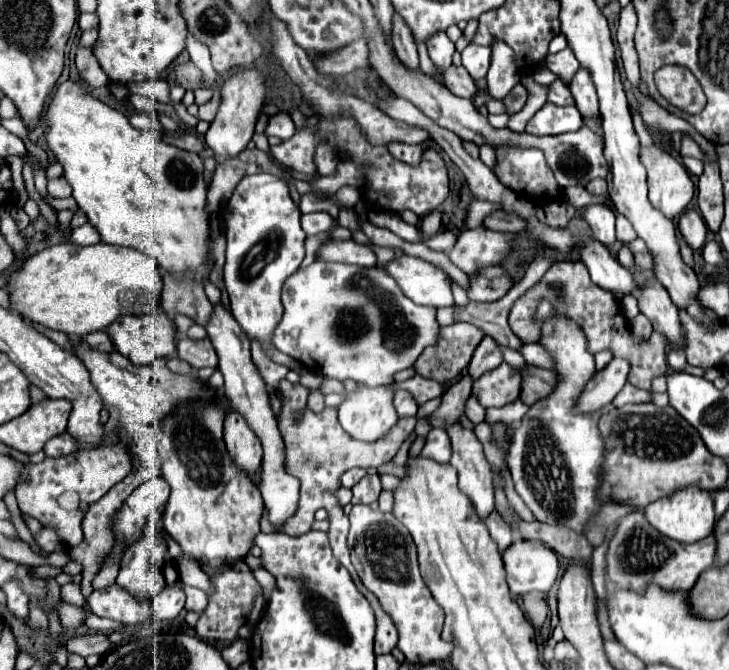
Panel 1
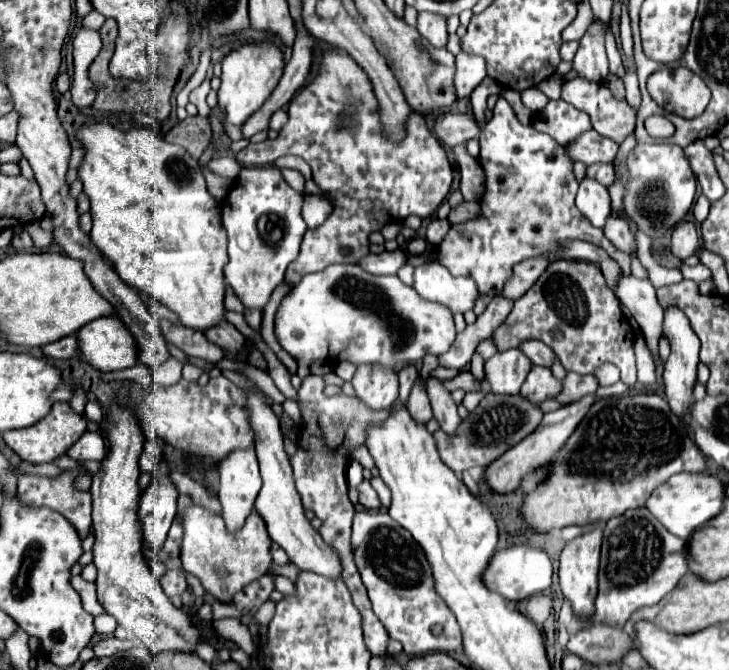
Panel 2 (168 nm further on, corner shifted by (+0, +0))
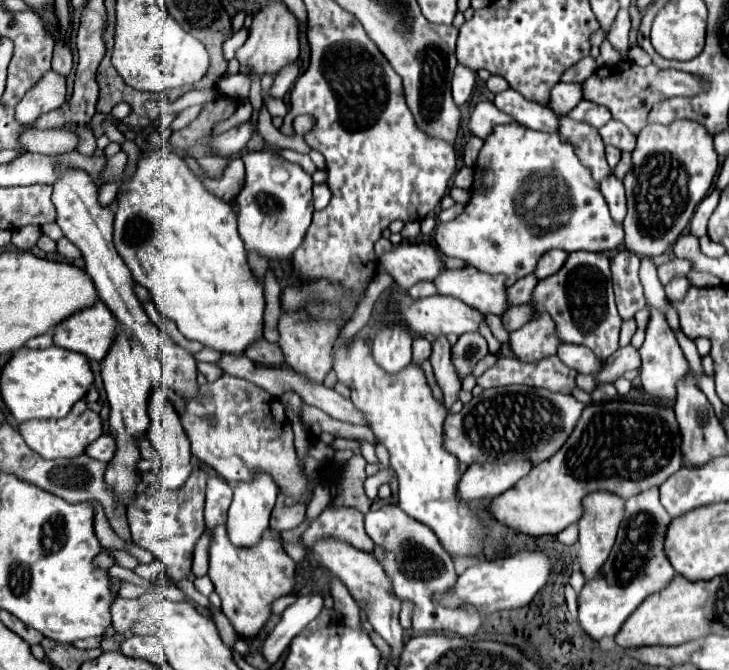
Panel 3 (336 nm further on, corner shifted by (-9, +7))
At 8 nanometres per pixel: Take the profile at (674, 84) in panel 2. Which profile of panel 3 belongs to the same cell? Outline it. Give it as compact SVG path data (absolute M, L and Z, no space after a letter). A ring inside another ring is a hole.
M622 61L615 65L604 65L592 73L592 77L586 79L584 83L584 99L600 103L610 109L612 117L616 121L622 121L630 131L640 133L640 129L646 125L646 117L650 109L656 103L662 103L670 97L684 97L684 95L696 95L704 83L700 79L692 79L692 75L676 69L660 69L654 65L648 67L638 67L636 63Z

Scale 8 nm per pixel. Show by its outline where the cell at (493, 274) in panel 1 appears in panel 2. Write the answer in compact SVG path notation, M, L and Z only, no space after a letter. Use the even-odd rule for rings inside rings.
M537 256L537 258L527 258L523 262L515 264L511 278L505 282L503 290L495 292L495 296L507 298L507 300L521 298L531 288L531 284L543 274L543 270L547 268L549 262L551 260L547 256Z

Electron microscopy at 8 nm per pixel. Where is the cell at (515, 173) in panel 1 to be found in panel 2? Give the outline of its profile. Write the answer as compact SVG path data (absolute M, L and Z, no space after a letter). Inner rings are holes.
M505 98L497 100L491 120L483 126L479 144L479 164L487 174L487 194L483 194L481 216L463 224L453 224L437 246L439 262L453 276L473 278L479 294L489 300L503 288L511 276L513 264L541 256L543 252L557 252L559 240L567 238L579 238L603 248L619 262L621 270L629 274L631 258L619 254L611 242L607 242L603 230L595 230L595 226L575 210L577 180L561 144L547 134L535 132L533 126L523 126Z

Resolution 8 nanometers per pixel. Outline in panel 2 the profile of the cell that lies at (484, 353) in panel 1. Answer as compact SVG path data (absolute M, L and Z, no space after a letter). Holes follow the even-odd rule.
M555 260L539 276L539 280L515 300L507 320L495 328L493 342L497 352L517 348L523 338L545 342L565 370L577 374L593 374L603 362L611 362L621 370L621 380L629 386L635 384L635 350L633 328L621 320L619 300L607 286L603 272L593 262L583 260ZM549 298L549 306L547 306Z

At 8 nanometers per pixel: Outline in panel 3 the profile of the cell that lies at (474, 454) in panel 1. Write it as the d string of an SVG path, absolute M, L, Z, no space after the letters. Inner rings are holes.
M438 335L434 339L430 361L432 361L432 367L434 367L436 381L442 389L442 393L444 393L444 404L449 410L454 401L458 399L460 379L456 377L456 371L454 371L452 361L450 361L450 343L448 343L446 335Z

